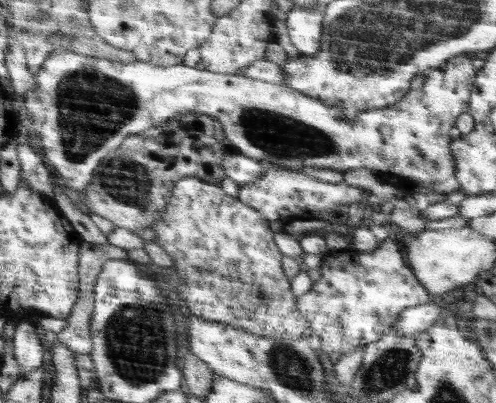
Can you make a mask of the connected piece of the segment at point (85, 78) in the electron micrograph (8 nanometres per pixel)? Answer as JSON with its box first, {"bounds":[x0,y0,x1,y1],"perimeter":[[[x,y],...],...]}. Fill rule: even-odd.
{"bounds":[24,50,477,195],"perimeter":[[[58,50],[50,53],[38,69],[36,88],[25,92],[24,106],[30,113],[32,131],[39,133],[45,164],[55,174],[61,175],[69,189],[80,195],[86,191],[103,157],[119,149],[127,137],[165,124],[175,115],[187,115],[189,111],[219,117],[224,129],[227,127],[227,137],[231,137],[231,143],[246,157],[269,161],[265,165],[299,173],[303,173],[306,167],[335,167],[341,171],[365,168],[383,184],[393,185],[405,195],[448,195],[461,187],[458,159],[455,159],[452,151],[449,129],[456,126],[458,117],[470,107],[471,93],[475,88],[473,79],[477,78],[471,65],[471,55],[465,53],[461,57],[455,56],[441,69],[430,70],[423,86],[407,93],[403,101],[389,107],[363,111],[350,123],[345,110],[339,106],[309,97],[283,83],[274,84],[240,74],[213,73],[186,66],[183,62],[157,66],[139,60],[124,62],[85,57],[78,50]]]}

